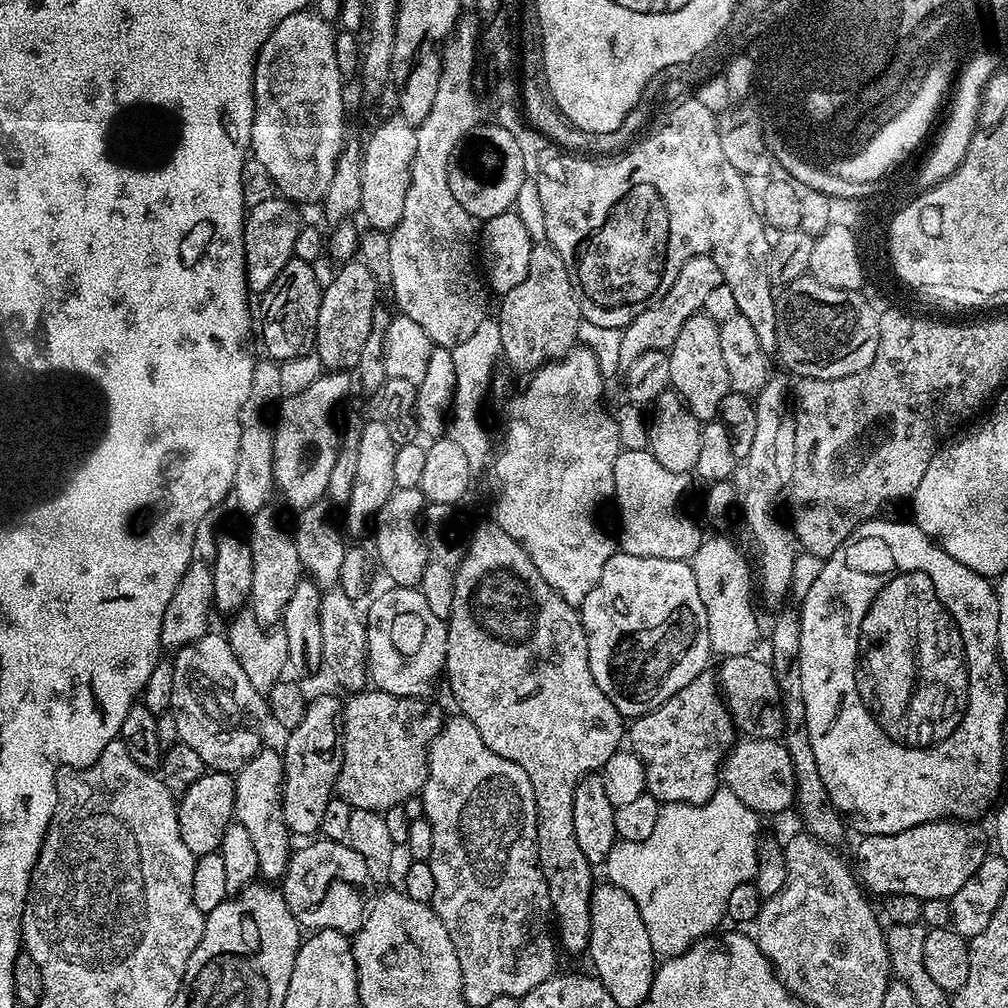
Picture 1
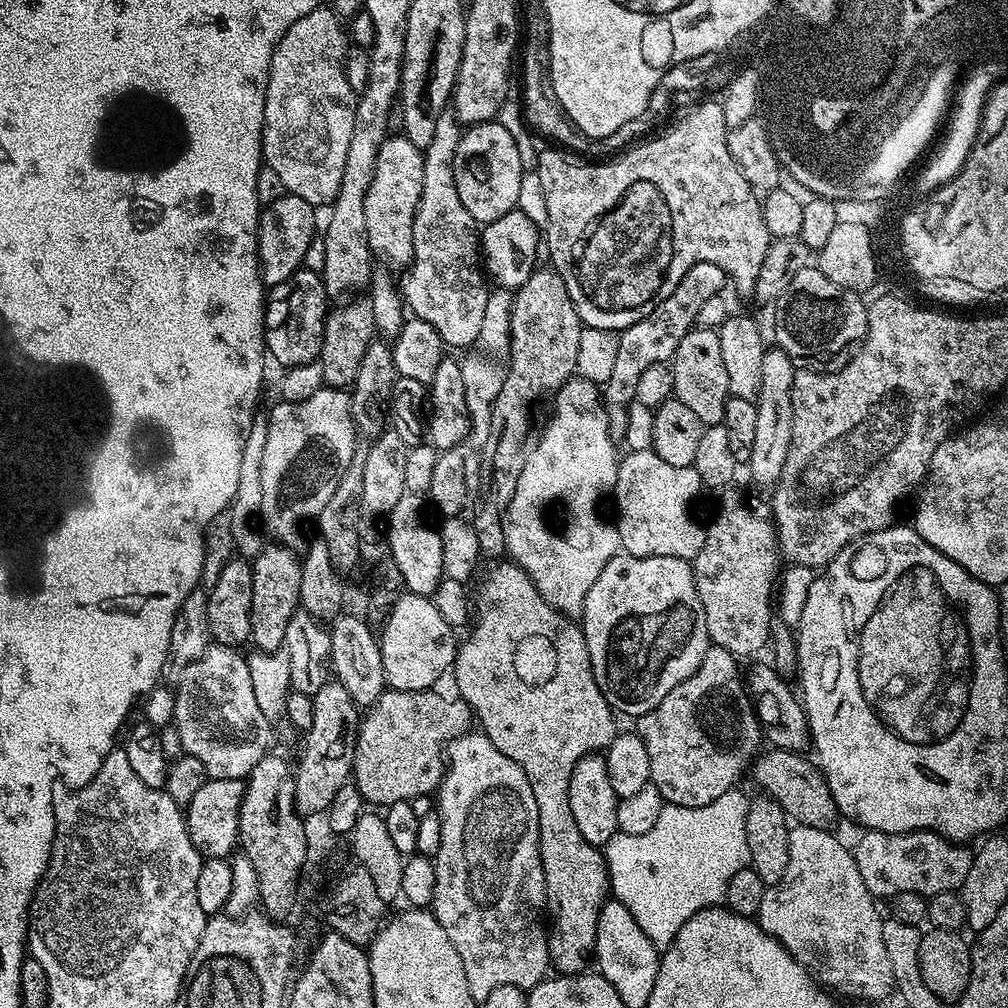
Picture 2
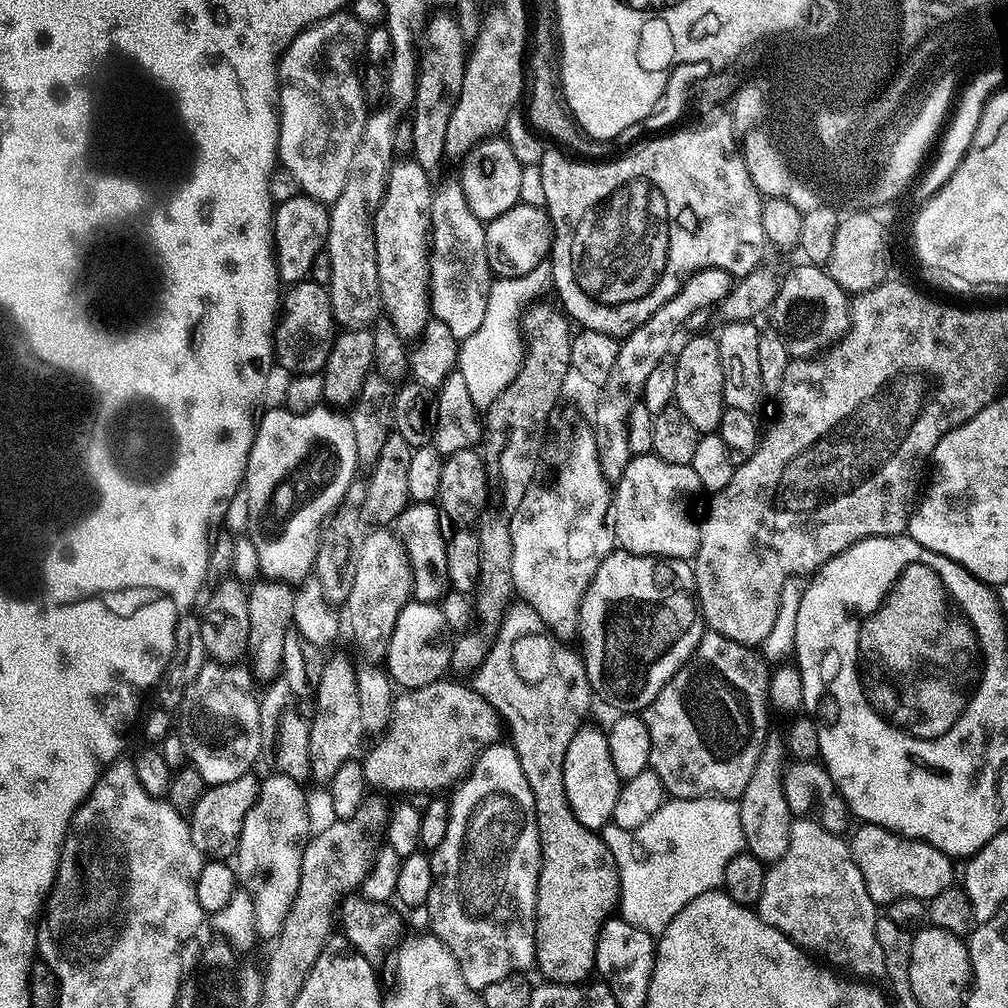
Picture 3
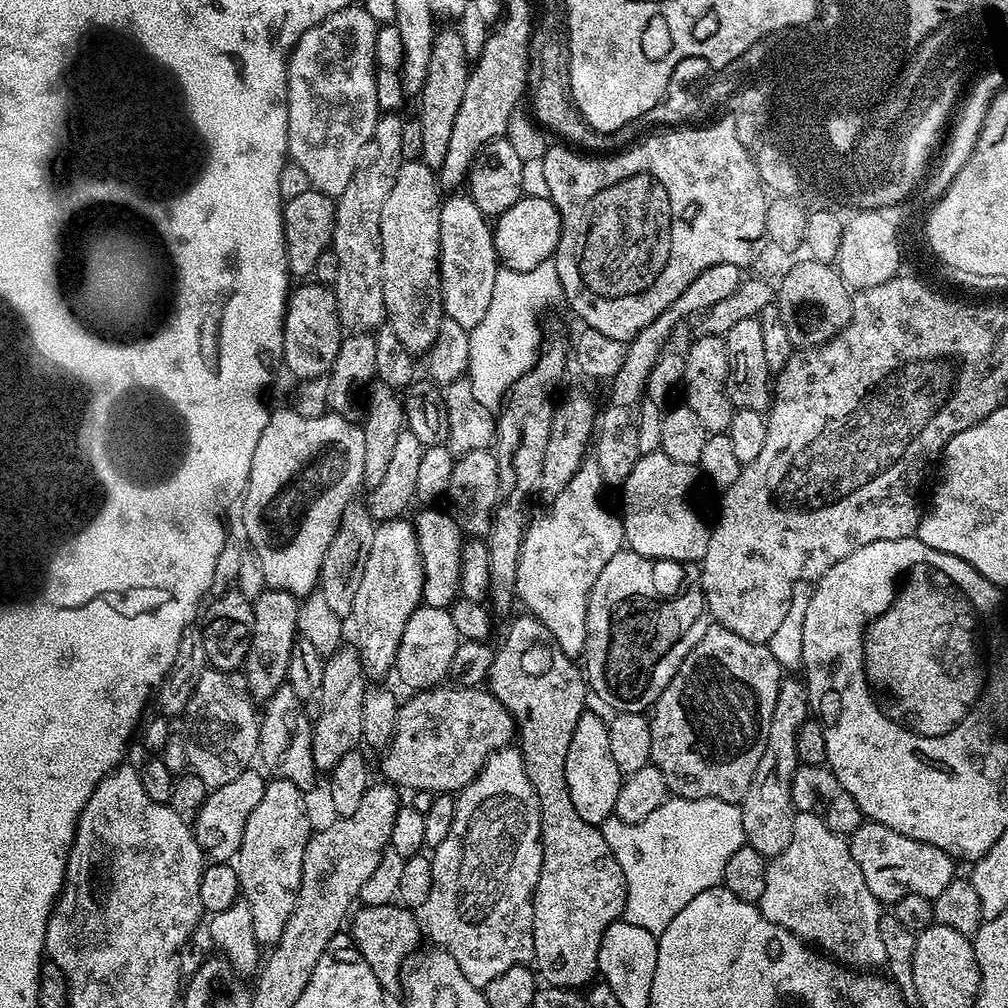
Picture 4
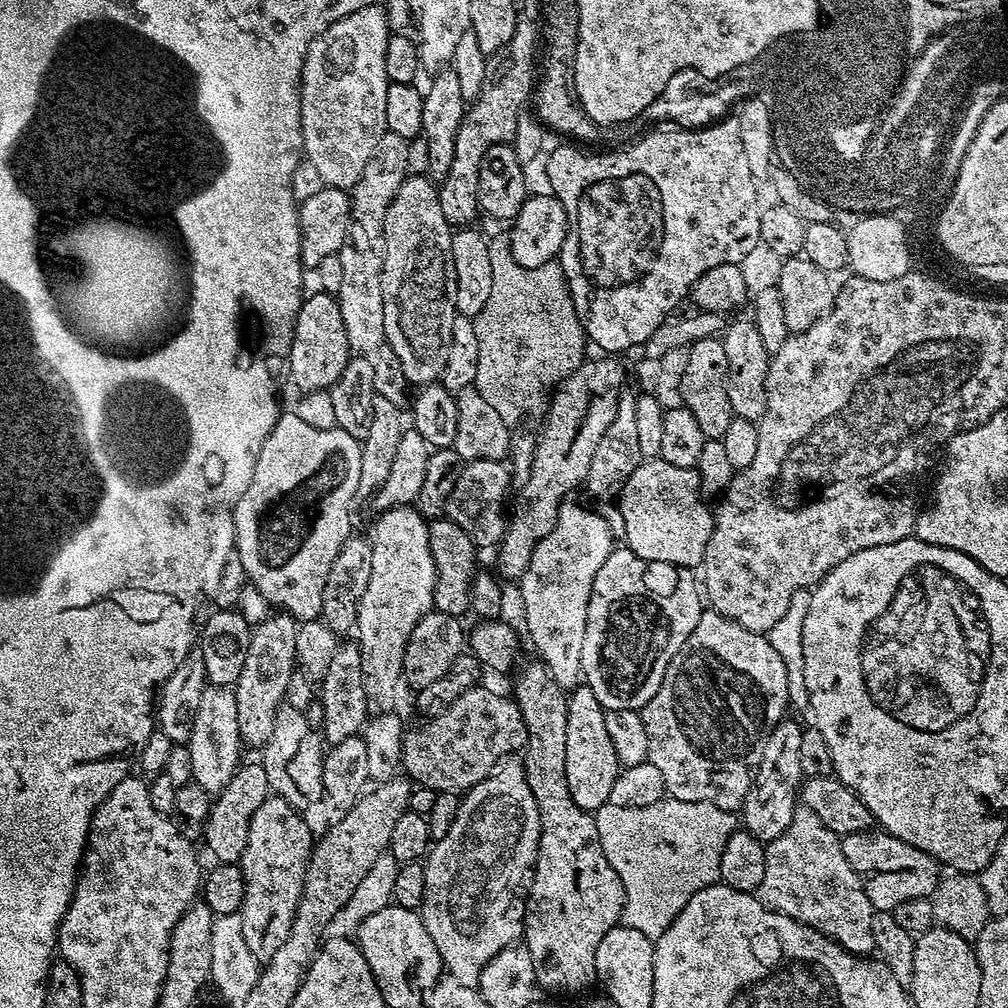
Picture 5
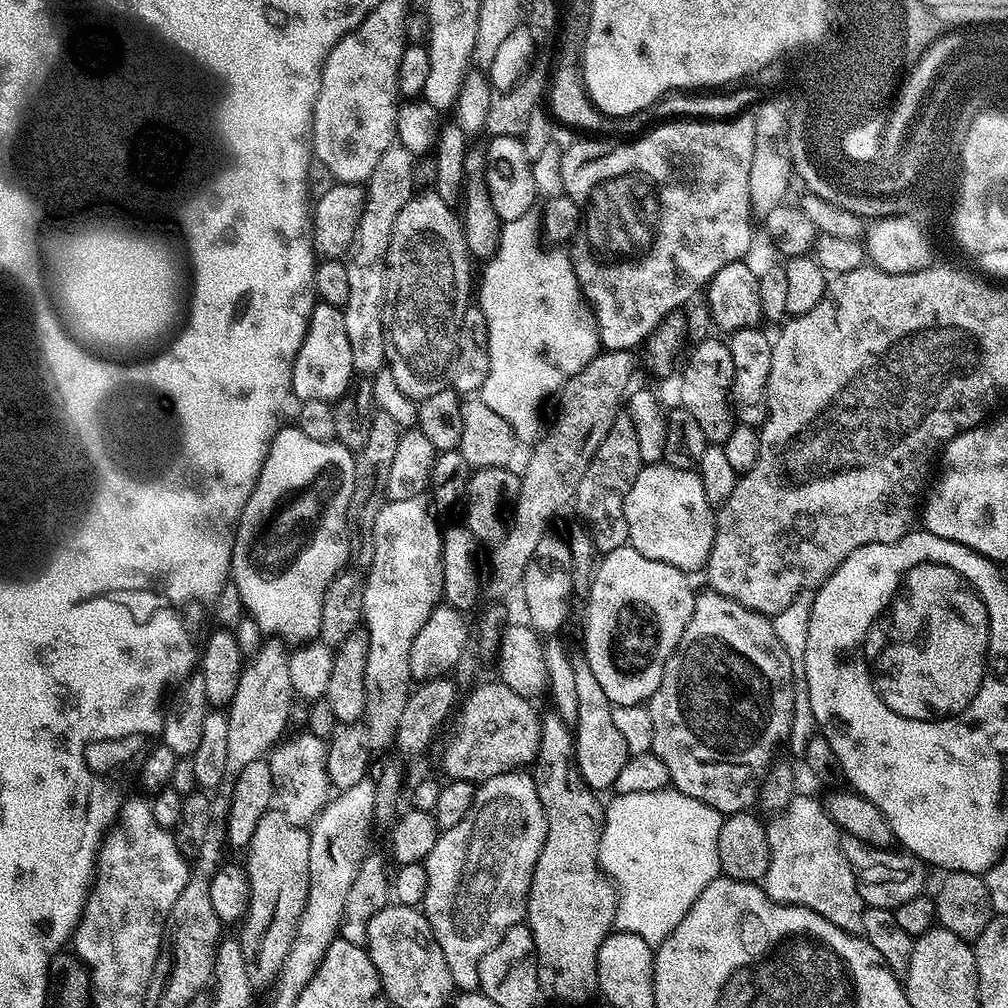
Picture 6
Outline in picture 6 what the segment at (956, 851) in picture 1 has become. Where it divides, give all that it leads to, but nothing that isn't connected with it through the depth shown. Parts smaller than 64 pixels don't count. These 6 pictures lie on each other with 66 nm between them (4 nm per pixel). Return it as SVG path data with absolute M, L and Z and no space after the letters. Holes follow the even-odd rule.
M841 835L842 854L850 862L850 870L856 875L858 894L862 894L865 905L870 908L896 909L902 902L921 895L924 888L924 871L926 865L910 852L895 850L891 847L875 848L853 836Z

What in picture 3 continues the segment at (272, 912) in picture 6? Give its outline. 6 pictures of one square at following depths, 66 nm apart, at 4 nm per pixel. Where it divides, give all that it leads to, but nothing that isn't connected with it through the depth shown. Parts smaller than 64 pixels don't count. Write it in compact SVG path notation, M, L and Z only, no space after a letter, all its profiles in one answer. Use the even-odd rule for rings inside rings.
M273 771L272 776L260 780L260 793L250 806L250 814L246 814L246 822L242 822L242 834L236 847L234 867L236 875L243 882L254 898L254 918L256 931L261 937L276 938L283 929L286 916L294 906L295 895L298 894L304 848L310 839L307 822L307 795L301 781L290 778L286 774Z

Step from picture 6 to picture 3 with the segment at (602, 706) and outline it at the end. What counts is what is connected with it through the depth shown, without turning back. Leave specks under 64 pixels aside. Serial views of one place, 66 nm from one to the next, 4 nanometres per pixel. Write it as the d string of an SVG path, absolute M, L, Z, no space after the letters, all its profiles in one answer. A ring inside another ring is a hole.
M585 727L574 738L574 742L570 742L562 778L566 786L566 798L570 802L570 810L574 810L574 818L578 818L582 826L602 830L607 824L612 823L614 802L618 802L622 781L614 770L614 762L610 762L608 737L603 731L598 732L594 728Z

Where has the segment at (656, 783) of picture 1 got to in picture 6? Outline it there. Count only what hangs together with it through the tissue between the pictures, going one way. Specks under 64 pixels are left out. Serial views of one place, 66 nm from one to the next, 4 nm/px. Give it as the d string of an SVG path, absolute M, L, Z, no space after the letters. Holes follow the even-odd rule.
M705 590L703 593L701 591L694 602L694 614L690 616L690 622L686 622L686 630L682 630L682 638L662 670L662 682L658 686L658 690L654 690L652 697L647 700L646 707L650 714L650 722L654 722L654 742L651 752L659 760L666 762L668 778L675 791L686 794L722 814L751 809L757 803L760 784L763 783L769 769L774 764L772 754L780 743L783 745L787 741L788 731L792 725L794 678L792 677L790 654L786 654L786 650L782 650L782 642L778 642L778 634L774 634L774 626L769 617L761 615L760 612L751 612L748 608L717 592Z

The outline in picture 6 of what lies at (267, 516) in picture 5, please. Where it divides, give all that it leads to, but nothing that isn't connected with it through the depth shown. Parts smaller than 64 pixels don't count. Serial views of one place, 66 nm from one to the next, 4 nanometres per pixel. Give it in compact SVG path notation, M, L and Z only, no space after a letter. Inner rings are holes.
M295 426L289 428L281 427L272 438L272 443L268 446L268 453L264 459L262 470L256 479L254 490L250 498L240 511L240 519L236 522L234 529L234 539L232 540L232 563L230 565L230 580L236 584L238 593L241 594L241 602L249 615L256 620L260 630L264 634L269 634L285 641L307 642L319 637L320 623L322 622L322 602L323 595L326 594L327 587L341 571L345 569L347 560L350 560L350 525L348 522L348 507L350 498L354 494L354 466L356 457L353 449L336 440L323 440L316 442L314 438L302 434L302 430Z

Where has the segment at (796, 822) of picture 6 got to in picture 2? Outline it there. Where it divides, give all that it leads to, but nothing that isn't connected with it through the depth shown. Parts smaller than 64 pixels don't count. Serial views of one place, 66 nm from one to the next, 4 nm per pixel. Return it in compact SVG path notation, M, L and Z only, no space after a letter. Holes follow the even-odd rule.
M796 824L789 831L786 872L779 882L765 887L758 923L760 929L774 937L825 989L831 990L837 997L880 1000L894 988L890 958L886 958L886 945L882 943L884 920L876 909L877 901L872 891L866 882L862 882L862 874L858 874L856 858L849 845L847 848L832 834L827 828L811 828L805 824Z

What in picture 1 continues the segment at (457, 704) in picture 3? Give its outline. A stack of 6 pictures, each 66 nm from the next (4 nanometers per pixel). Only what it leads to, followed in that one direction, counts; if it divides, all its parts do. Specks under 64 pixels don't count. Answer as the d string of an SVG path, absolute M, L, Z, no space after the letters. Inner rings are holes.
M363 690L349 695L347 699L345 699L342 704L342 711L344 713L344 757L342 758L340 773L336 779L335 795L339 797L339 799L345 800L352 808L370 810L371 812L379 812L381 814L389 812L392 808L407 805L409 803L407 800L410 799L411 796L419 797L421 793L423 793L424 784L428 780L428 751L434 742L434 738L444 726L446 712L443 712L438 705L431 704L431 699L428 698L418 696L395 696L394 694L386 694L379 690Z

